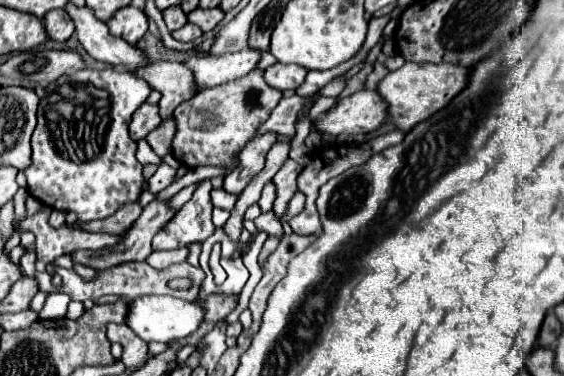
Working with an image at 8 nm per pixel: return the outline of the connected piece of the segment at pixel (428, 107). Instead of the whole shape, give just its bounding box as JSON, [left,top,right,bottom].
[379,62,471,132]

